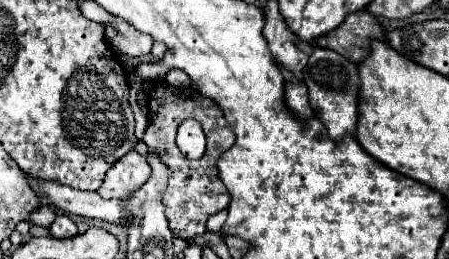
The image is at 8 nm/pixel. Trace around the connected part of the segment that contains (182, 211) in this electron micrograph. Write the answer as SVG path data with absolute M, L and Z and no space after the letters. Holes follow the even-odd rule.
M153 81L151 83L151 107L149 107L149 127L143 135L143 143L149 147L151 153L159 155L159 159L169 167L169 181L167 189L163 191L163 205L165 205L165 217L169 221L169 229L173 237L189 241L197 235L205 233L205 223L209 215L215 215L217 211L229 206L229 193L223 181L219 179L217 171L217 159L223 151L227 151L235 143L235 133L231 125L227 123L221 107L213 101L203 97L195 87L177 89L169 85L167 81ZM185 119L197 119L203 125L205 137L207 137L207 151L199 161L187 159L175 145L175 133L177 127Z

